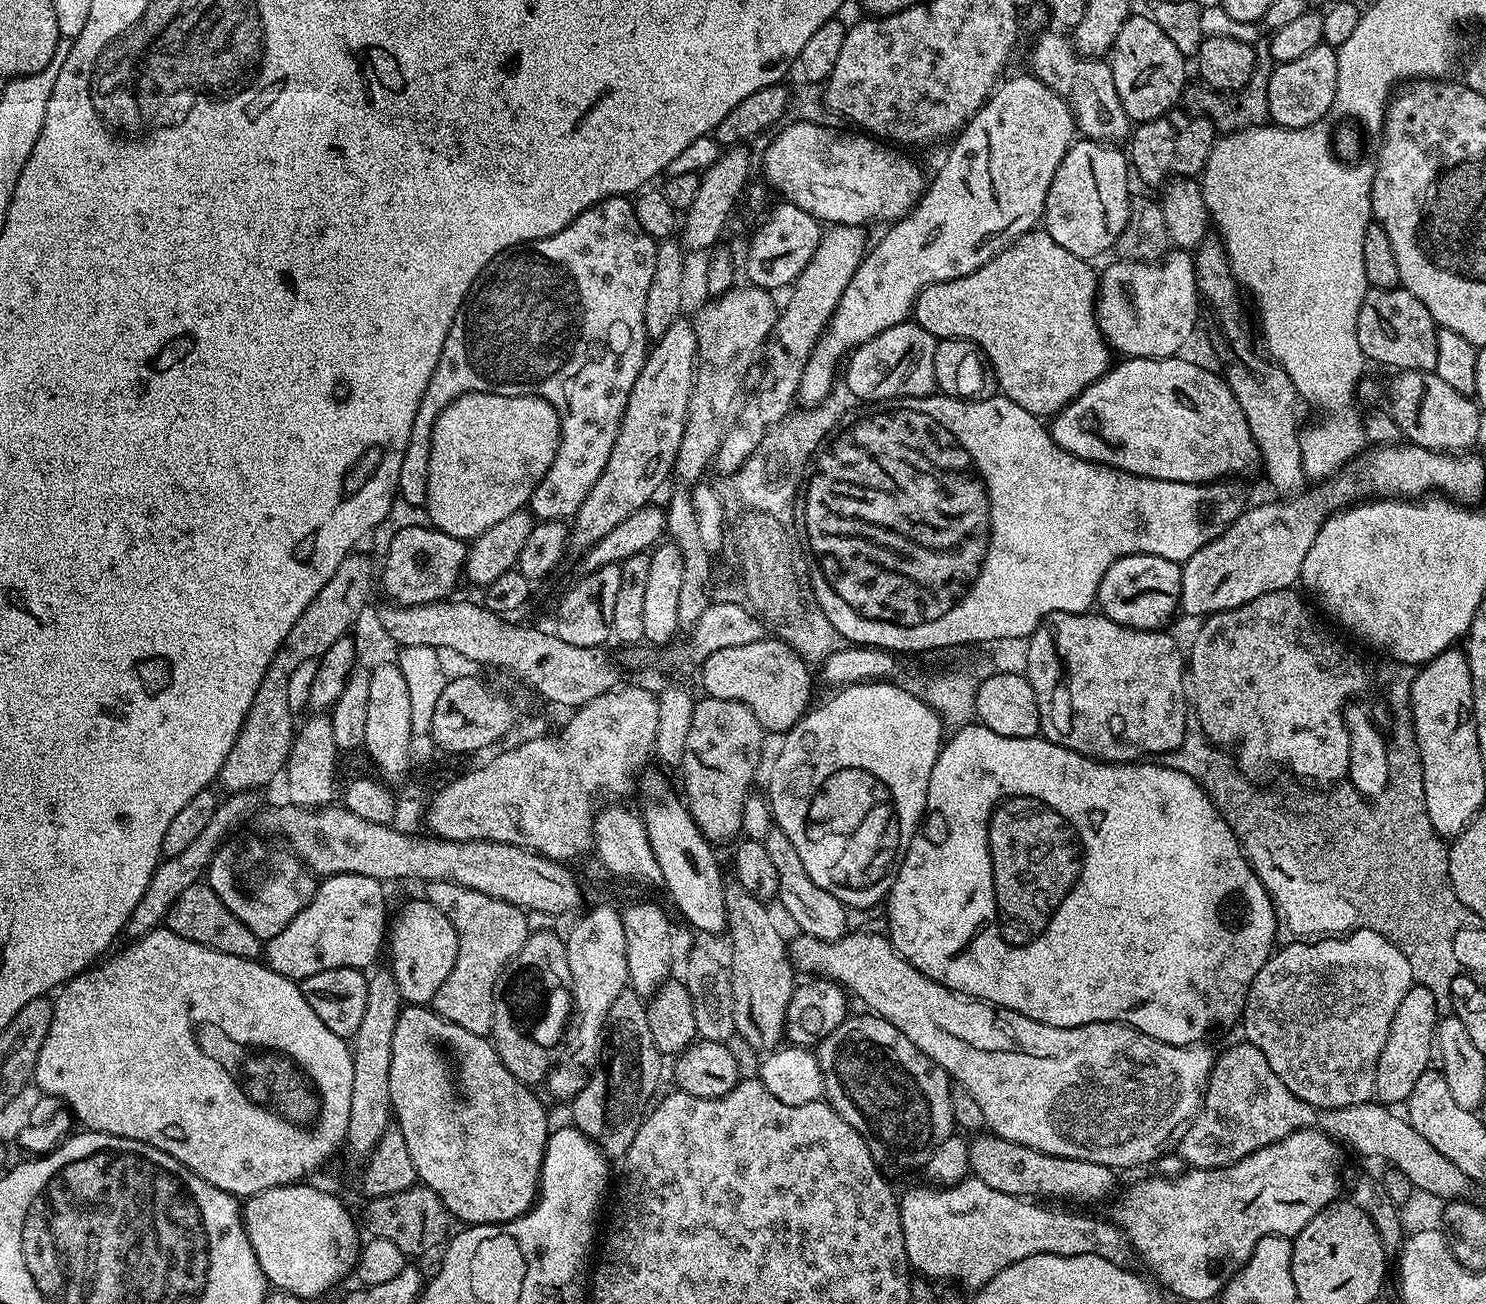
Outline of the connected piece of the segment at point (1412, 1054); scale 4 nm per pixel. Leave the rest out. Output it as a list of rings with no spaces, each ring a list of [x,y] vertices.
[[[1414,986],[1402,998],[1394,1022],[1390,1022],[1390,1034],[1386,1046],[1382,1046],[1382,1058],[1378,1058],[1375,1099],[1385,1106],[1403,1105],[1414,1090],[1418,1078],[1429,1071],[1428,1059],[1434,1056],[1434,1037],[1438,1027],[1436,999],[1430,990]]]

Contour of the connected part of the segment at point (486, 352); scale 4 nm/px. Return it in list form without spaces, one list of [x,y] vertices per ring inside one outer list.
[[[611,196],[602,202],[598,202],[593,208],[587,208],[582,214],[578,214],[578,218],[574,218],[574,222],[570,222],[570,226],[566,226],[562,230],[558,230],[558,234],[547,236],[541,240],[534,240],[531,244],[522,244],[508,251],[498,254],[491,262],[485,266],[478,274],[478,278],[472,283],[472,291],[468,294],[460,313],[452,320],[450,330],[446,334],[446,342],[442,346],[442,354],[438,358],[438,366],[434,366],[434,374],[430,374],[430,382],[426,386],[426,394],[422,394],[422,402],[418,402],[418,414],[414,414],[414,430],[410,430],[410,442],[406,442],[406,454],[402,454],[402,470],[398,474],[398,496],[399,499],[410,502],[411,504],[423,505],[428,499],[428,463],[430,462],[430,442],[432,441],[432,431],[434,430],[434,422],[438,422],[438,414],[442,414],[442,410],[446,410],[446,406],[450,406],[452,400],[457,400],[462,394],[467,392],[493,392],[494,394],[502,394],[503,396],[537,396],[546,402],[550,402],[550,406],[554,406],[554,410],[560,419],[560,445],[558,446],[558,454],[554,458],[554,462],[550,466],[550,470],[546,470],[546,474],[542,478],[542,482],[538,482],[538,486],[534,490],[530,501],[530,511],[537,521],[543,520],[563,520],[565,518],[575,517],[576,512],[582,506],[582,502],[586,502],[586,494],[590,494],[590,486],[594,486],[594,482],[598,482],[598,478],[602,474],[602,470],[606,470],[606,458],[610,458],[610,450],[614,450],[614,438],[618,438],[620,433],[620,419],[624,416],[624,411],[628,405],[630,398],[630,390],[634,386],[634,382],[638,378],[638,374],[644,369],[644,357],[648,355],[650,347],[650,337],[646,330],[646,294],[650,290],[650,278],[654,278],[654,270],[656,269],[656,250],[658,244],[653,240],[650,234],[646,234],[646,230],[642,230],[642,225],[638,223],[638,214],[636,213],[636,205],[628,196]]]

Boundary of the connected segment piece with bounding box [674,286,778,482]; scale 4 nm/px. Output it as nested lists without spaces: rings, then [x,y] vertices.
[[[733,286],[728,292],[719,293],[715,298],[712,298],[709,304],[702,305],[700,313],[694,316],[696,325],[696,381],[692,383],[684,437],[682,438],[682,446],[678,446],[674,469],[675,475],[677,477],[680,475],[679,479],[684,482],[699,481],[703,477],[700,475],[708,467],[709,469],[713,467],[718,454],[718,446],[722,446],[726,421],[733,415],[738,404],[736,395],[739,394],[740,387],[743,386],[744,379],[747,378],[748,371],[752,368],[752,363],[755,360],[757,363],[764,342],[772,333],[772,327],[778,315],[778,300],[776,304],[775,298],[772,297],[775,295],[769,289],[755,286],[740,287]]]

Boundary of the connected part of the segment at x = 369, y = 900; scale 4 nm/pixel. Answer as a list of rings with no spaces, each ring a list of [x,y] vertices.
[[[366,874],[323,877],[316,885],[312,901],[293,918],[286,930],[282,930],[282,934],[263,945],[262,956],[268,968],[297,982],[322,970],[371,969],[386,940],[384,888],[381,881]]]

